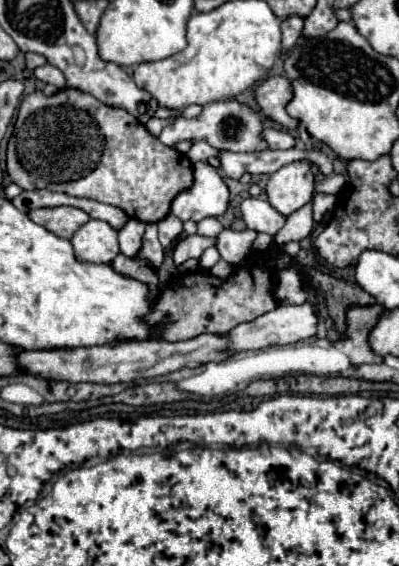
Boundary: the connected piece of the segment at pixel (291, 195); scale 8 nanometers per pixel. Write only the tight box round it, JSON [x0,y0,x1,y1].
[267,161,313,215]

